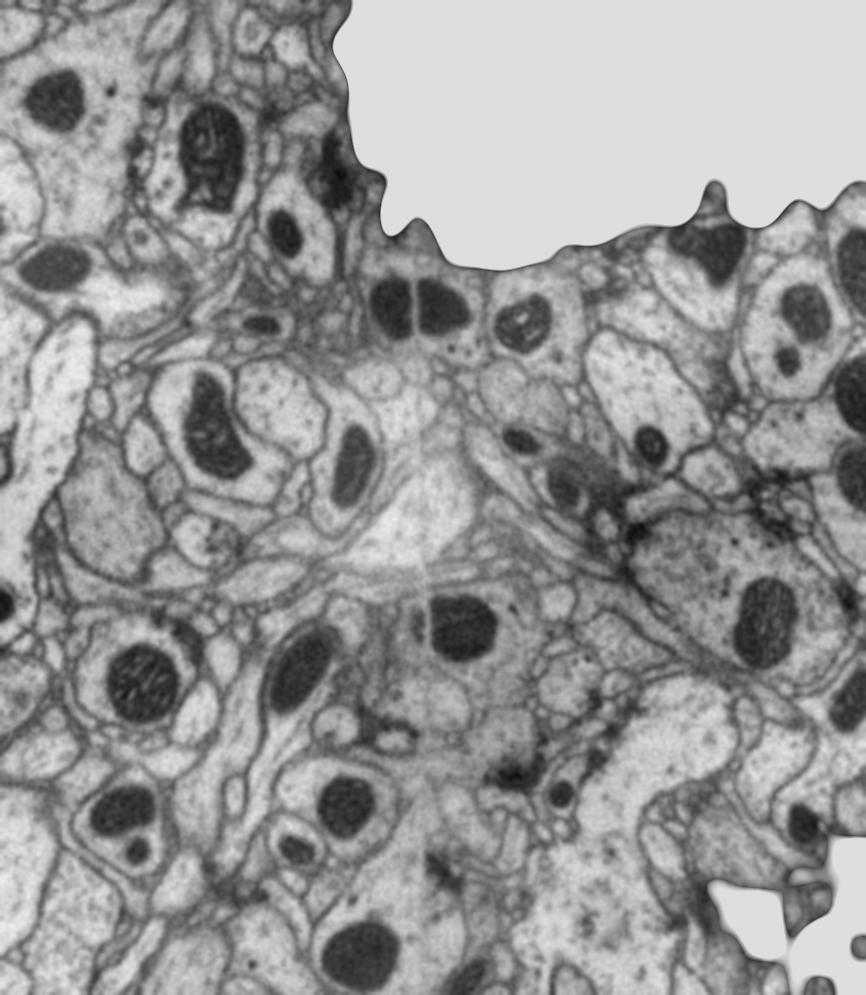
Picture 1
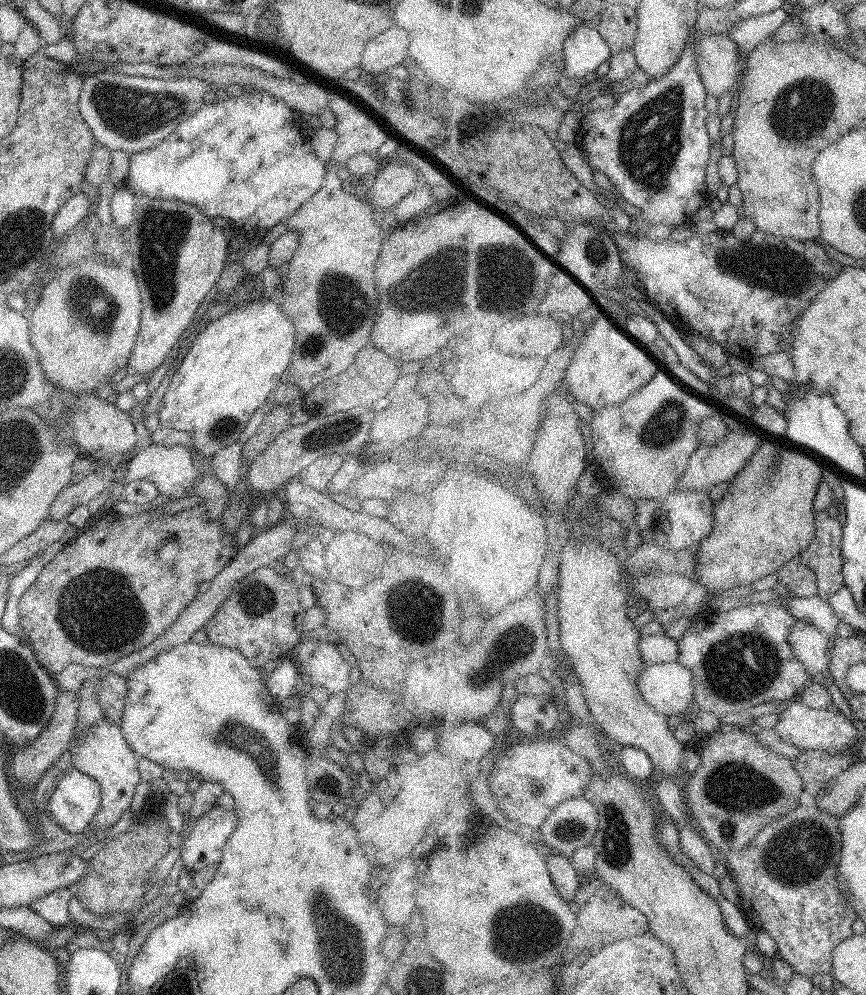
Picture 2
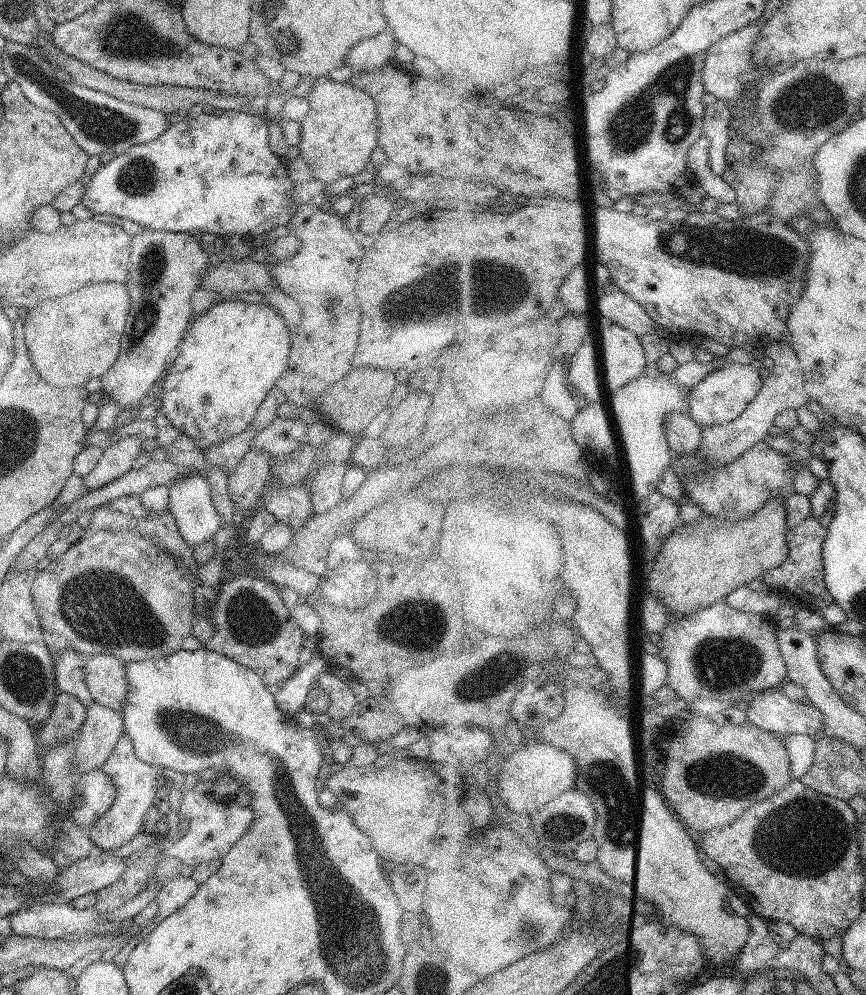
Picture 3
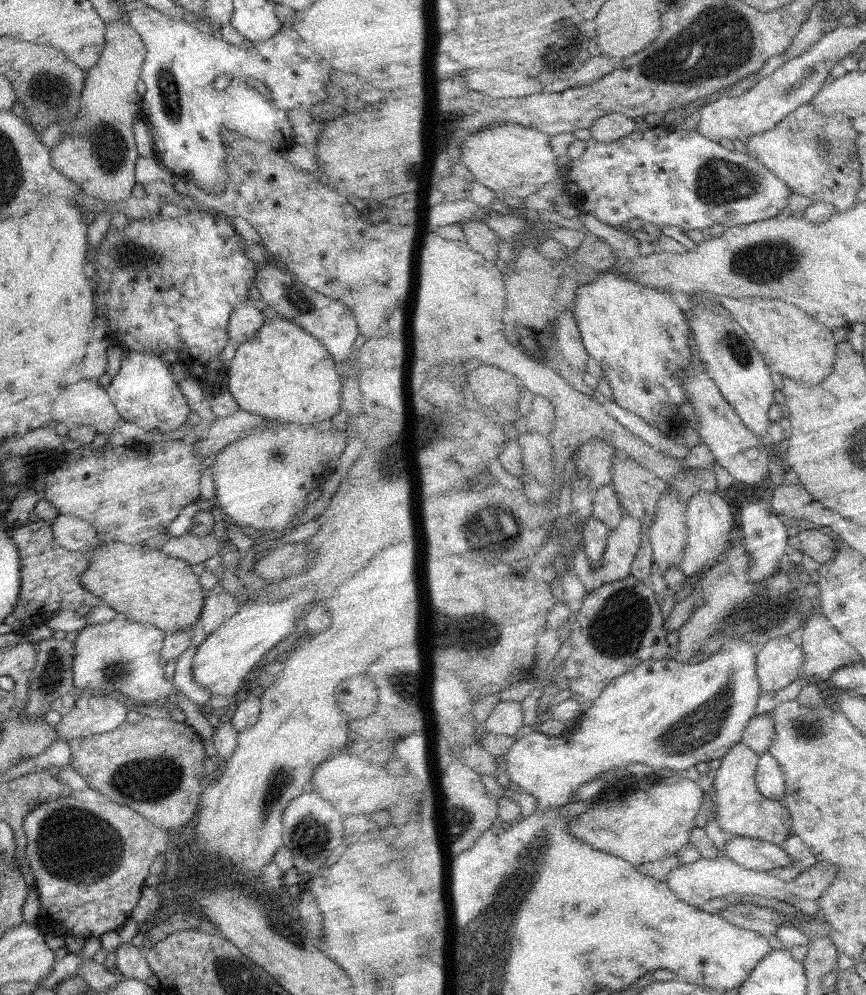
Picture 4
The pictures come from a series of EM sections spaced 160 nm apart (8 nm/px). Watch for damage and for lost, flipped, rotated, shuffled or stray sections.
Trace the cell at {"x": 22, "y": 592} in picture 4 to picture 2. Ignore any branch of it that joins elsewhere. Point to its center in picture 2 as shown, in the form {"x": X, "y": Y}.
{"x": 824, "y": 556}

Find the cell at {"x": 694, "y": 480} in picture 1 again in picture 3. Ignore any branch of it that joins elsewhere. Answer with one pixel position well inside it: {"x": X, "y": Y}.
{"x": 189, "y": 501}

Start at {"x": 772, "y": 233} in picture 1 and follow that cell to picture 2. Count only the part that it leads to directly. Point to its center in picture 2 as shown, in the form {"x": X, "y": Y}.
{"x": 71, "y": 214}

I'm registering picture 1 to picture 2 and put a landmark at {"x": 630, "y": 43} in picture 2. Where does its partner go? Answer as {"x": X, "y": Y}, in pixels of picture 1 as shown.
{"x": 237, "y": 30}

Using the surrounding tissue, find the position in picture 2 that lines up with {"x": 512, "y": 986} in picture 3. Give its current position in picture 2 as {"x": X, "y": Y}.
{"x": 518, "y": 986}

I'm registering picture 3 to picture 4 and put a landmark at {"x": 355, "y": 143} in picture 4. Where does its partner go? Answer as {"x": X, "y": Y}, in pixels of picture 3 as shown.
{"x": 518, "y": 134}

